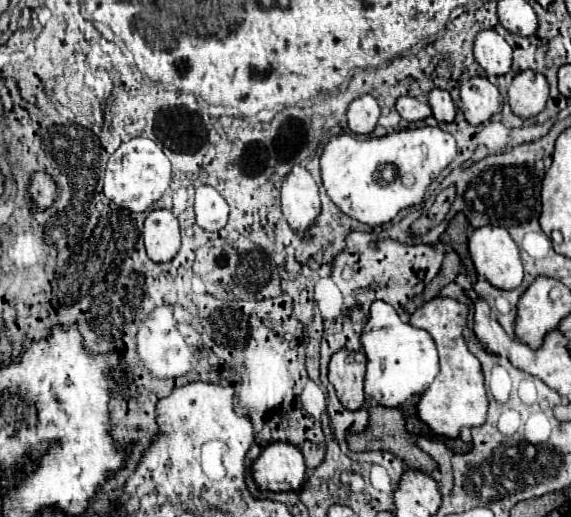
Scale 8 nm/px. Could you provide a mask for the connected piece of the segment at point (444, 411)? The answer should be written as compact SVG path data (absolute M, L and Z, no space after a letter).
M434 297L424 303L410 315L410 325L424 329L432 335L438 353L440 353L440 373L432 381L432 385L424 391L418 403L420 419L442 437L456 439L462 427L480 427L486 421L488 413L488 397L484 389L484 375L480 361L470 353L462 329L466 327L468 305L452 299L452 297Z

